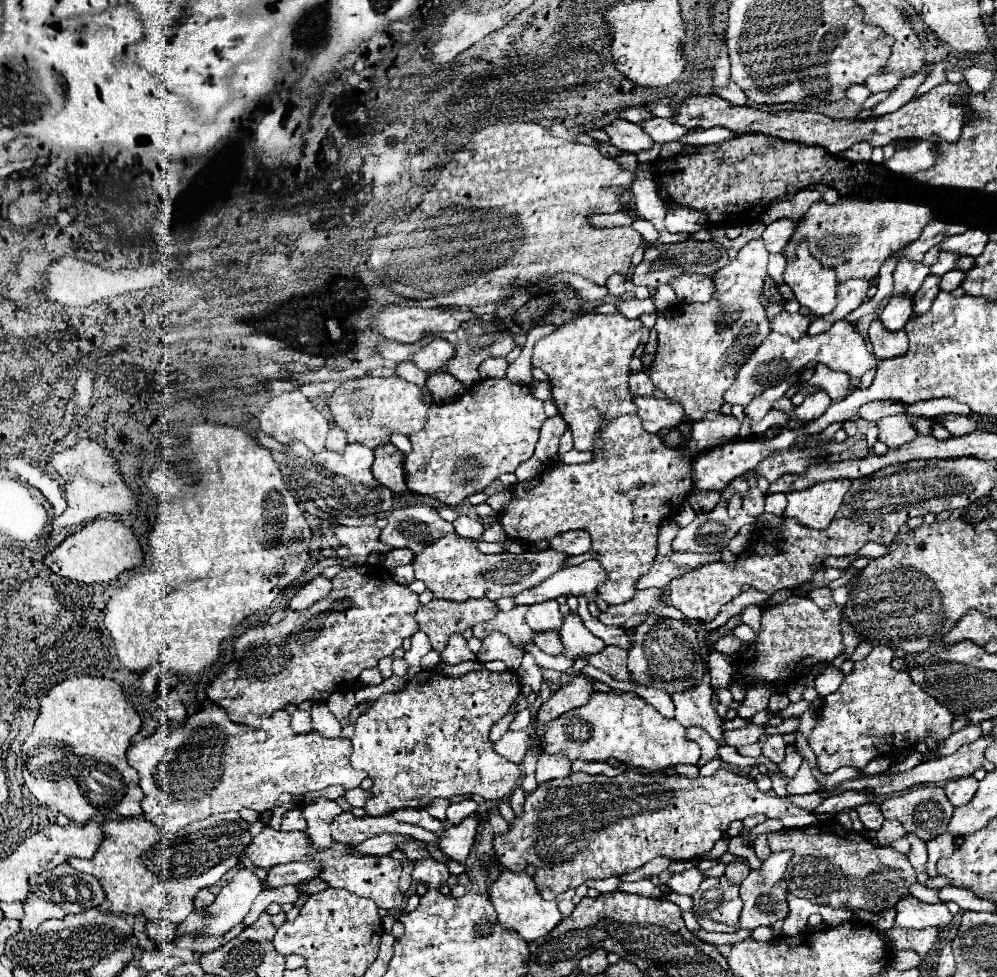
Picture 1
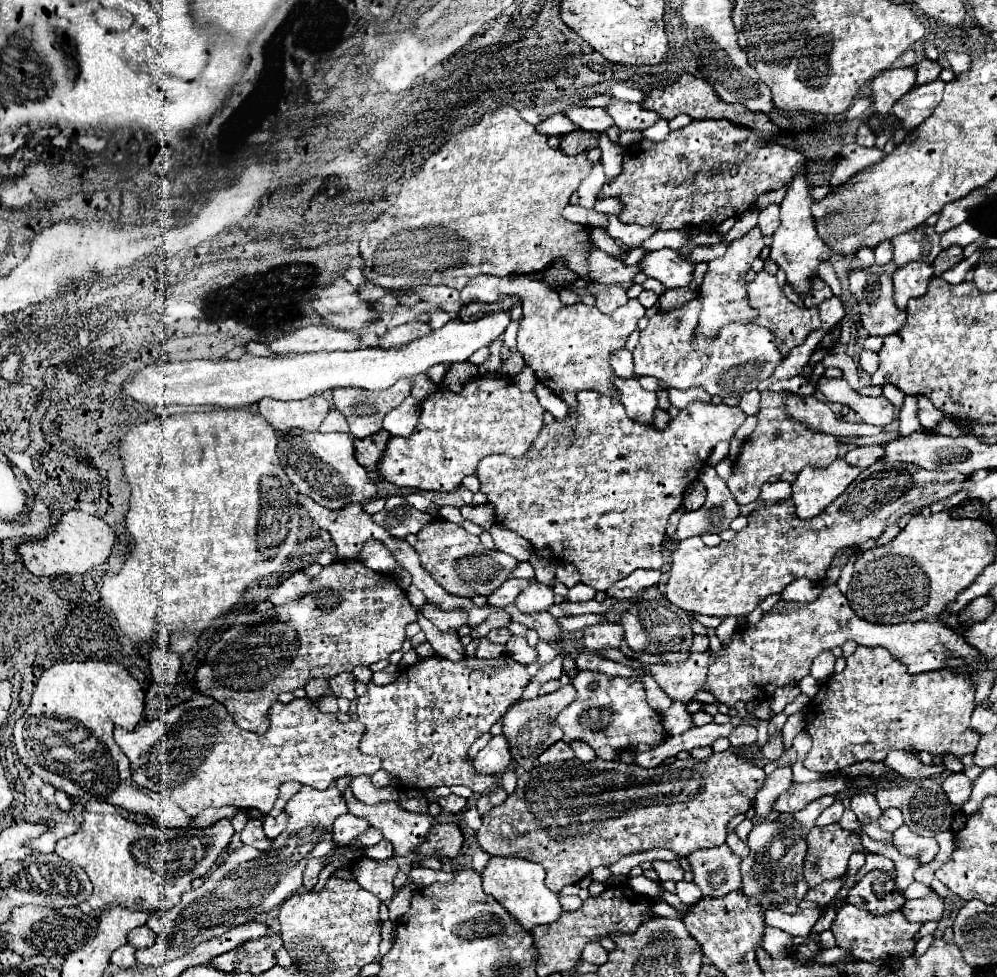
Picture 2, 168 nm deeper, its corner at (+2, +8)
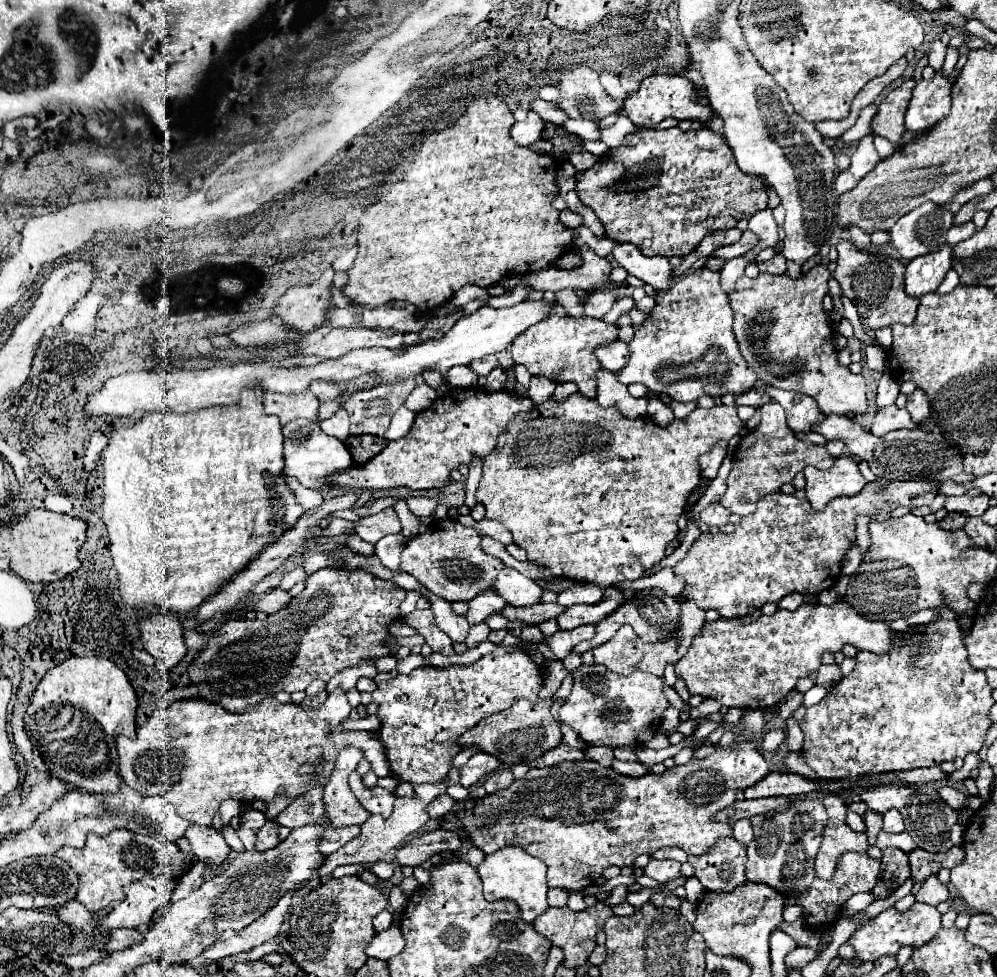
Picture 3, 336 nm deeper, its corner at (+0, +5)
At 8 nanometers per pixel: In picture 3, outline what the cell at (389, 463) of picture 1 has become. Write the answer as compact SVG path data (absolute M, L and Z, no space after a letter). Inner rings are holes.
M362 434L362 436L348 436L344 444L346 444L348 452L352 454L354 462L364 464L364 462L368 462L368 458L376 456L384 448L384 442L388 442L388 440L380 438L380 436L372 436L372 434Z

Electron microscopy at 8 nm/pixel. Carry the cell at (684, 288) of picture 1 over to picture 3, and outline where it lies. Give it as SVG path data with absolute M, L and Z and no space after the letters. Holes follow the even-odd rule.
M618 244L612 250L612 260L616 260L628 274L640 278L644 284L650 284L658 290L666 290L674 280L668 258L664 258L664 256L646 258L632 244Z

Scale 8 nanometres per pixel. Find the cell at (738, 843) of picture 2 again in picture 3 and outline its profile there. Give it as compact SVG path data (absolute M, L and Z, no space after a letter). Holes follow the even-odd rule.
M738 820L734 826L732 826L732 834L738 838L738 842L742 844L748 844L752 842L752 824L750 820Z

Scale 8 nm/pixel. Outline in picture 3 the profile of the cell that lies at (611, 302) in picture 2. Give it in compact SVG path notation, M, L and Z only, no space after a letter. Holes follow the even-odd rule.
M594 290L584 304L584 314L590 318L602 318L612 308L614 302L616 302L616 294L612 290L606 292Z

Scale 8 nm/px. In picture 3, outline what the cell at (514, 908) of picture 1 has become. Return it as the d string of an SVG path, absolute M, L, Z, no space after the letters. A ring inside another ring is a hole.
M504 846L504 848L488 854L476 870L482 878L486 900L514 900L520 906L522 918L526 922L534 922L536 916L540 916L540 914L544 914L544 910L548 910L546 866L542 860L530 856L520 846Z

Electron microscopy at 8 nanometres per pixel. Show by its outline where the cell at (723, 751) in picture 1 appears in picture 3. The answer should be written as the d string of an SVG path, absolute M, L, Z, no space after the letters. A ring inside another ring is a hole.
M582 664L572 672L574 686L560 706L562 722L570 724L590 746L642 746L660 728L662 710L672 704L664 694L664 680L652 674L634 672L630 676L612 674L600 664Z

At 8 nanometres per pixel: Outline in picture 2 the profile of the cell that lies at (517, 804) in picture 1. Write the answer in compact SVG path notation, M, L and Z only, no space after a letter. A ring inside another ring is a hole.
M572 683L562 685L558 691L536 697L532 701L522 701L516 703L514 707L510 707L510 711L504 715L502 725L504 725L504 733L510 739L510 753L512 759L524 769L530 771L534 767L536 755L538 751L542 751L542 747L550 747L550 743L556 743L558 739L562 739L562 731L560 729L552 729L552 723L556 719L556 715L568 707L572 701L576 699L576 689Z

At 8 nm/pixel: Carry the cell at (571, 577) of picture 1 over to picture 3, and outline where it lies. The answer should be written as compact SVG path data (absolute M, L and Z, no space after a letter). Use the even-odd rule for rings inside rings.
M494 590L480 592L476 598L472 598L468 602L468 612L466 612L468 624L480 624L480 622L484 622L490 614L500 612L504 604L506 602L502 598L496 598Z

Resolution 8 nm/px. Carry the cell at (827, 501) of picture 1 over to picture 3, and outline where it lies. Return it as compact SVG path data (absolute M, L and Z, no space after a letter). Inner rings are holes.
M840 456L828 470L806 466L804 476L806 496L816 510L822 510L836 496L856 496L866 486L858 464L850 456Z

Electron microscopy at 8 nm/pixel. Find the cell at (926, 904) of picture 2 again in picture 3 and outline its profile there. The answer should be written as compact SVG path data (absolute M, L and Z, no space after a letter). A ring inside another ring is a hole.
M932 874L930 878L926 878L924 884L922 884L922 888L916 894L918 902L926 902L926 904L932 904L932 906L938 906L940 902L944 902L948 898L950 898L948 896L948 888L938 880L936 874Z

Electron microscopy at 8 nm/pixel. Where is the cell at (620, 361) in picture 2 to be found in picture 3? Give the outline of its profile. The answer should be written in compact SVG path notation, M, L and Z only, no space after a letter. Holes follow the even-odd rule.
M614 340L612 344L600 346L594 352L596 352L596 358L600 360L600 366L610 372L622 370L624 364L628 362L628 344L620 342L620 340Z

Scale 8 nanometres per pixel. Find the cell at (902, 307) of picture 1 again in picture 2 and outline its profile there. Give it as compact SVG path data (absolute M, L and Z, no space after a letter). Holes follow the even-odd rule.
M908 263L894 271L894 303L898 309L904 309L906 303L914 297L926 293L928 281L932 277L932 267L928 263Z

